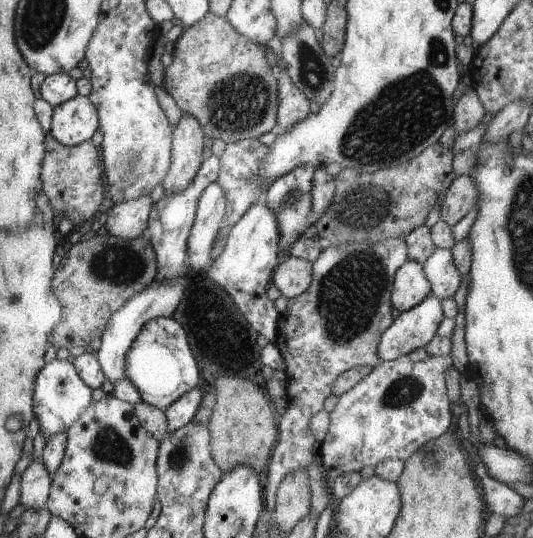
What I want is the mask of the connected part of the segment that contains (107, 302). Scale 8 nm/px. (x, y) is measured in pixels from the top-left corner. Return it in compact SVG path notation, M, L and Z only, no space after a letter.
M100 232L102 236L92 236L84 242L70 246L62 257L62 264L54 270L50 288L54 290L61 306L59 319L48 342L54 349L83 346L94 338L100 338L108 318L122 308L134 294L142 292L154 282L156 261L154 249L142 235L133 239L121 239Z

